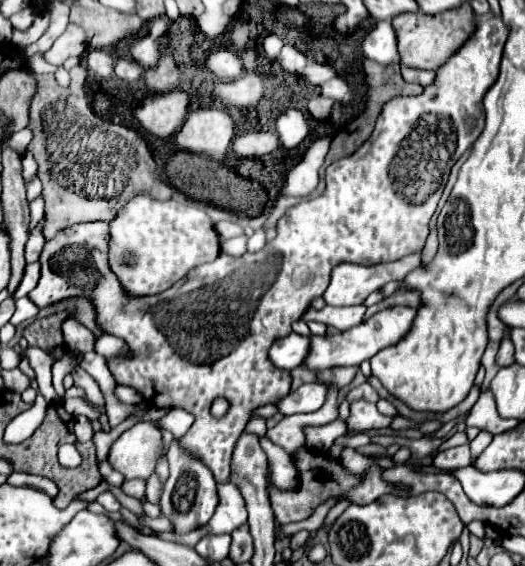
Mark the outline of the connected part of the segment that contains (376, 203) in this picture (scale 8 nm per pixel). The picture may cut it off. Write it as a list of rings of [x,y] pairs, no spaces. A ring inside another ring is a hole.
[[[488,17],[488,19],[476,19],[476,33],[470,37],[470,41],[466,41],[466,45],[462,49],[458,49],[458,53],[448,59],[438,71],[436,71],[436,81],[424,89],[422,95],[418,97],[398,97],[398,99],[390,99],[390,103],[386,103],[386,107],[382,107],[382,113],[376,121],[376,127],[374,127],[374,133],[370,135],[370,139],[352,155],[344,157],[344,159],[338,159],[334,161],[328,169],[326,169],[326,189],[320,197],[316,199],[310,199],[310,201],[302,201],[298,203],[296,207],[292,207],[286,217],[282,217],[278,221],[278,235],[276,239],[270,243],[272,247],[272,269],[274,269],[274,275],[272,275],[272,283],[270,283],[270,253],[268,255],[262,255],[262,253],[246,253],[242,259],[232,259],[230,255],[224,255],[220,253],[216,261],[212,263],[206,263],[206,265],[198,265],[194,267],[188,275],[186,275],[186,281],[180,279],[178,283],[174,283],[170,289],[166,289],[164,293],[158,293],[158,295],[146,295],[146,297],[132,297],[126,293],[126,289],[122,287],[122,283],[118,281],[118,277],[114,275],[114,271],[110,269],[110,263],[108,263],[108,243],[110,243],[110,225],[104,223],[104,221],[90,221],[90,223],[76,223],[68,229],[62,229],[56,233],[54,239],[46,241],[44,245],[44,251],[40,255],[40,263],[42,263],[42,275],[40,275],[40,281],[38,285],[28,293],[28,297],[38,305],[38,307],[50,307],[54,303],[60,303],[64,299],[70,299],[70,297],[86,297],[90,299],[90,303],[94,305],[94,311],[96,311],[96,325],[100,331],[104,333],[110,333],[110,335],[116,335],[120,337],[126,345],[128,345],[128,353],[126,355],[120,355],[120,357],[110,357],[108,359],[108,369],[110,373],[114,375],[116,383],[118,385],[126,385],[126,387],[132,387],[136,389],[142,399],[152,405],[152,407],[158,407],[158,409],[184,409],[184,411],[190,411],[196,421],[194,425],[190,427],[190,431],[178,439],[182,451],[186,451],[190,457],[194,457],[196,461],[204,463],[216,477],[216,481],[226,481],[230,477],[230,465],[232,465],[232,455],[234,455],[234,447],[240,439],[240,435],[244,433],[244,427],[248,423],[248,419],[252,417],[252,413],[262,407],[262,405],[268,405],[268,403],[276,403],[280,401],[282,397],[288,395],[290,391],[290,373],[288,371],[282,371],[278,367],[274,367],[270,361],[268,361],[268,349],[270,349],[270,343],[278,337],[286,337],[288,333],[292,333],[292,323],[298,321],[308,309],[310,309],[310,303],[316,299],[316,297],[322,297],[322,293],[326,291],[328,283],[330,283],[330,275],[332,275],[332,269],[338,265],[338,263],[358,263],[358,265],[376,265],[376,263],[388,263],[388,261],[398,261],[406,255],[410,255],[410,251],[418,251],[418,247],[424,247],[426,243],[426,237],[428,237],[428,223],[430,223],[430,217],[434,215],[436,211],[436,205],[442,197],[442,191],[444,191],[444,185],[448,181],[448,175],[450,175],[450,169],[452,165],[460,159],[460,155],[474,145],[474,141],[478,139],[478,135],[482,133],[482,127],[484,127],[484,105],[482,105],[482,99],[486,95],[486,91],[496,83],[498,79],[498,73],[500,73],[500,59],[502,59],[502,49],[504,49],[504,43],[506,43],[506,37],[508,37],[508,31],[504,27],[504,23],[496,17]],[[216,397],[226,397],[232,407],[230,411],[222,417],[222,419],[216,419],[210,415],[210,405]]]

